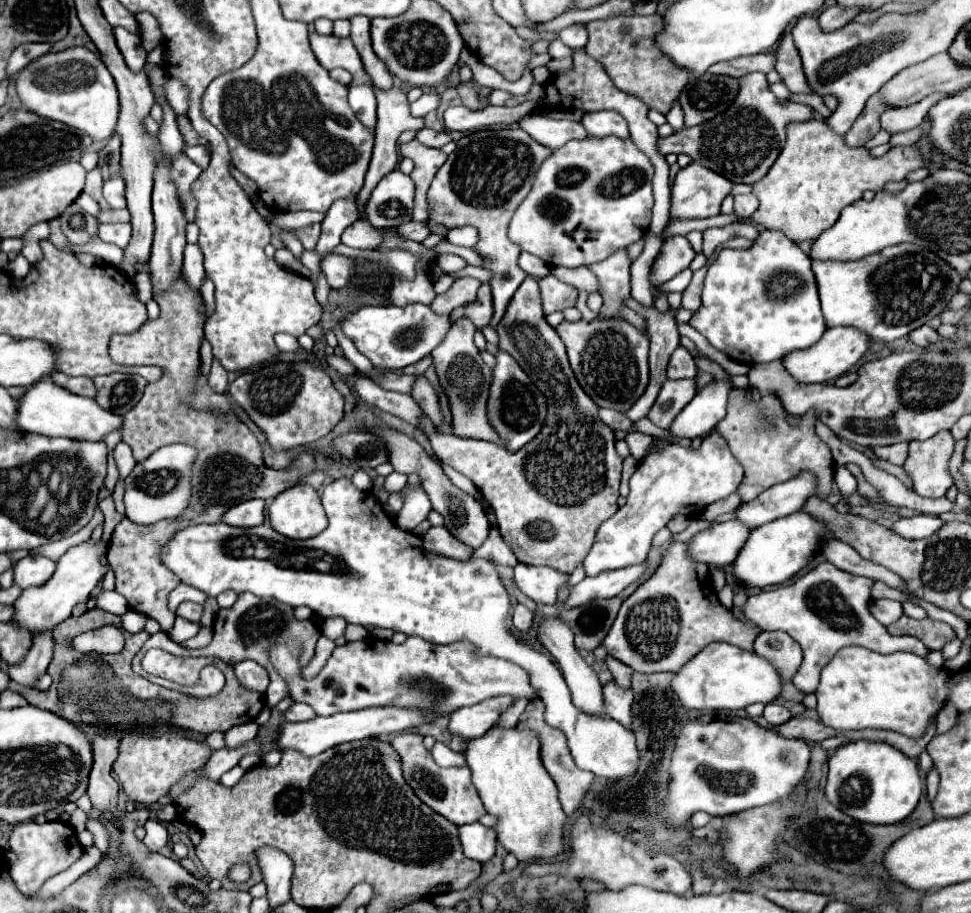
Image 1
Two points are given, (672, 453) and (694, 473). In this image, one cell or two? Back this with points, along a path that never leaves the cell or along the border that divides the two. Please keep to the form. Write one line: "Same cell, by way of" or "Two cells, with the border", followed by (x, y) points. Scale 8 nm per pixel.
Same cell, by way of (690, 459)

